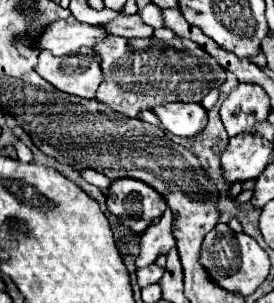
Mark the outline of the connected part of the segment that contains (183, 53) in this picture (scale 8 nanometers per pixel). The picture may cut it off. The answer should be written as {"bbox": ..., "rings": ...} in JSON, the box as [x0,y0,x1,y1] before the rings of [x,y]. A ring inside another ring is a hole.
{"bbox":[96,37,226,117],"rings":[[[110,37],[98,43],[98,57],[102,59],[102,71],[112,83],[102,83],[96,91],[96,99],[110,105],[114,111],[136,117],[142,109],[150,109],[160,103],[184,101],[200,103],[210,89],[220,87],[226,81],[226,71],[212,59],[198,43],[190,39],[124,39]]]}

